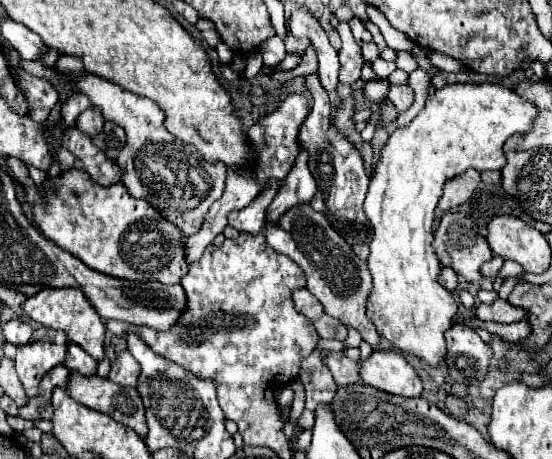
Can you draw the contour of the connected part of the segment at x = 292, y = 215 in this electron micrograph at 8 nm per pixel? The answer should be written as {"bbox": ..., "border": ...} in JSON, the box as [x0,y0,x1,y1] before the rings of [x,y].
{"bbox":[265,204,379,348],"border":[[[297,204],[289,208],[277,222],[265,222],[265,238],[267,244],[279,252],[289,256],[297,262],[307,278],[307,290],[319,298],[325,312],[345,326],[353,326],[361,332],[363,340],[369,342],[373,348],[379,344],[379,334],[365,316],[365,298],[369,294],[371,278],[365,262],[361,262],[351,246],[329,226],[327,218],[313,210],[309,204]]]}

